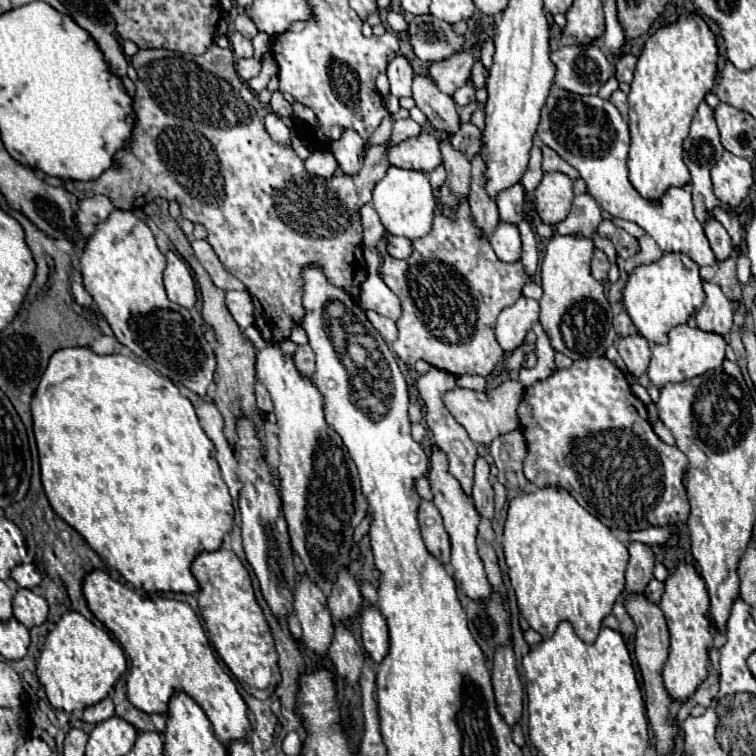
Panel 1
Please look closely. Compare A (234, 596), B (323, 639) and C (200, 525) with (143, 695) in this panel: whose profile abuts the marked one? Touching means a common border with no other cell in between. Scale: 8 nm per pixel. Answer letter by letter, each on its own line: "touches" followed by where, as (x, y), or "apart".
A: touches (209, 640)
B: apart
C: touches (135, 589)

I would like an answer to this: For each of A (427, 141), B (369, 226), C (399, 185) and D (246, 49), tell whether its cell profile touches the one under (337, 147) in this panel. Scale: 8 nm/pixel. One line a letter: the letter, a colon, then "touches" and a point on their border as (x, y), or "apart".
A: apart
B: apart
C: apart
D: apart

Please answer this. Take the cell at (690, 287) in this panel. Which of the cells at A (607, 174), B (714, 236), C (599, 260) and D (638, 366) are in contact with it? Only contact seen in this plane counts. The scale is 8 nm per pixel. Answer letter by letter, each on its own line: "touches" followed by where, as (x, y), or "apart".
A: touches (686, 255)
B: apart
C: apart
D: touches (644, 338)

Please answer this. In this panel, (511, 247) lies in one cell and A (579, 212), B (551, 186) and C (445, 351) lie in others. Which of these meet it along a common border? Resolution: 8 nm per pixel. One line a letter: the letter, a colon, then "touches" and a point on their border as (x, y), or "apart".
A: apart
B: apart
C: touches (498, 257)

